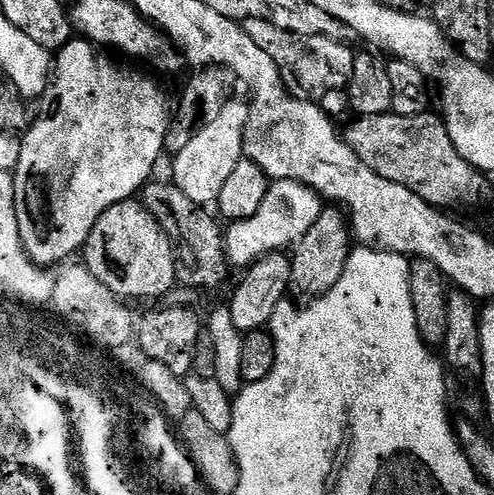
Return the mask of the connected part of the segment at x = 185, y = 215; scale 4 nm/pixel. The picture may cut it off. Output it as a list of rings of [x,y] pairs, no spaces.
[[[149,181],[142,191],[144,206],[160,220],[160,225],[174,236],[176,251],[176,280],[181,287],[220,286],[230,271],[228,256],[224,252],[224,230],[221,223],[208,215],[203,206],[194,204],[186,192],[179,190],[171,181]]]

